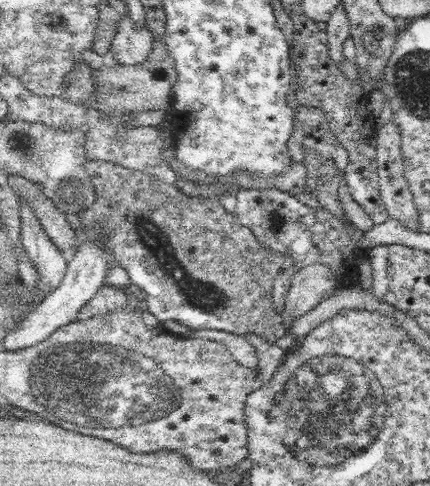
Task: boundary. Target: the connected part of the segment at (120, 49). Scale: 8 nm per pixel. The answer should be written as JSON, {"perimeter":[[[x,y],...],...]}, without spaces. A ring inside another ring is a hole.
{"perimeter":[[[123,17],[111,45],[110,57],[121,66],[140,65],[147,61],[152,43],[152,33],[146,24],[136,27],[130,17]]]}

